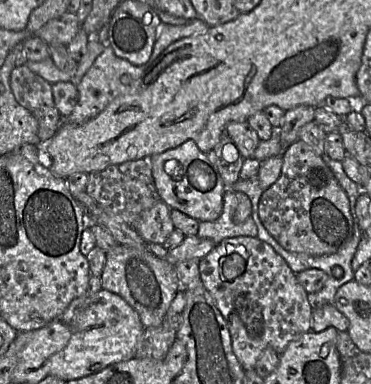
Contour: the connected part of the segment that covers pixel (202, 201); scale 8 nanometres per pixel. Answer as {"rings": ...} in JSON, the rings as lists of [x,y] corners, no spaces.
{"rings":[[[193,140],[176,148],[149,157],[152,166],[153,189],[157,198],[171,209],[200,221],[215,221],[223,210],[223,197],[227,189],[212,154],[203,153]]]}

